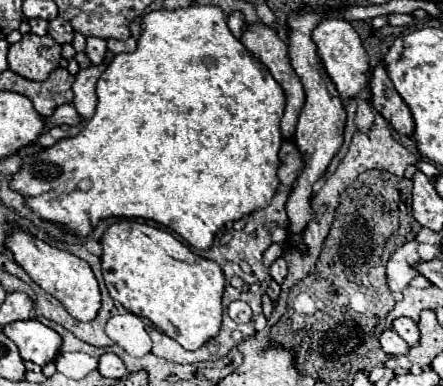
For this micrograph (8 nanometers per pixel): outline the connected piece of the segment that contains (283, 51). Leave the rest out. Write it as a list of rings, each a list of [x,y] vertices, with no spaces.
[[[252,25],[244,31],[244,37],[242,37],[242,45],[252,53],[252,57],[256,57],[262,65],[268,67],[268,71],[272,73],[272,77],[278,81],[278,85],[284,89],[284,95],[286,95],[286,111],[284,111],[284,117],[280,121],[280,131],[282,131],[282,139],[284,141],[292,141],[294,137],[294,131],[296,131],[296,121],[298,121],[298,113],[304,105],[304,89],[302,89],[302,83],[298,79],[298,75],[294,73],[292,65],[290,65],[290,59],[288,59],[288,47],[286,43],[266,25]]]

